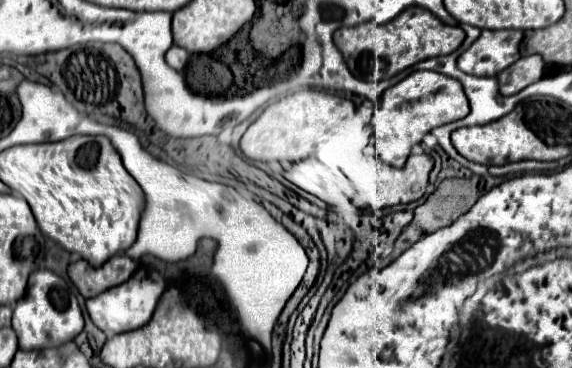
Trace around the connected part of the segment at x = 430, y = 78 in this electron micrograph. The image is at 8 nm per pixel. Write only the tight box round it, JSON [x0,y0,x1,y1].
[372,71,470,167]

